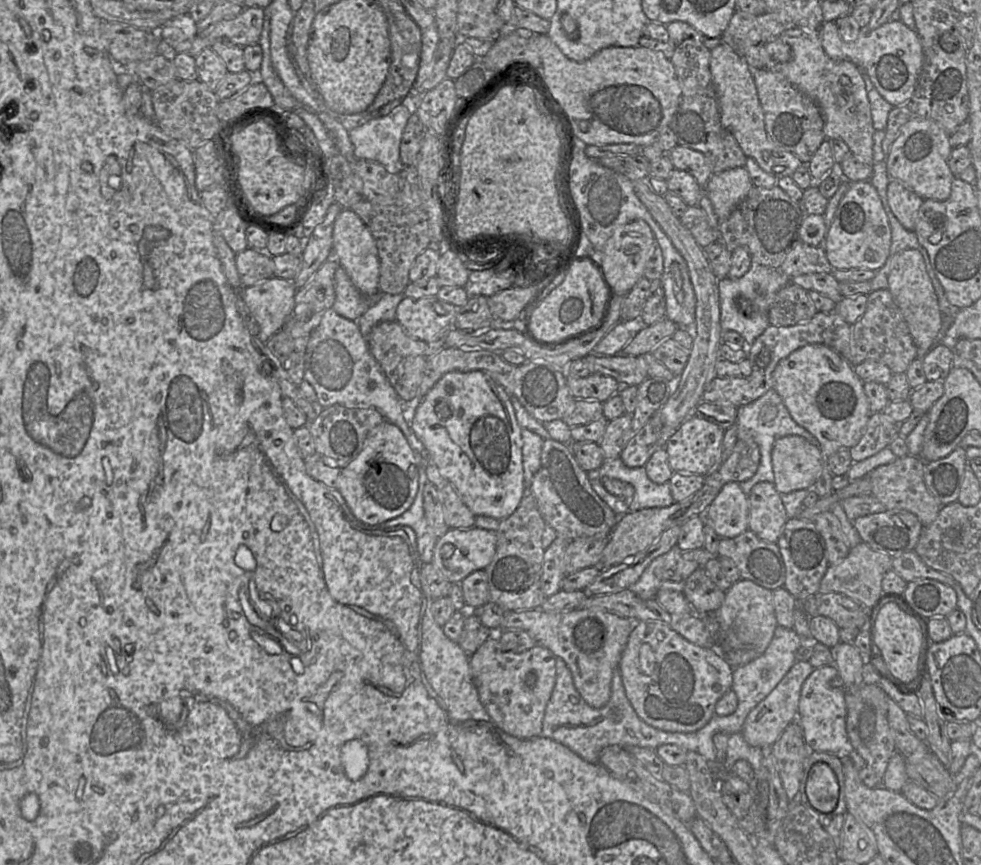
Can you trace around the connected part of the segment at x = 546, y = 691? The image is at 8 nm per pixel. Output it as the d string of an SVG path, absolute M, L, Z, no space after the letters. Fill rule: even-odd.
M495 633L469 656L469 661L478 697L492 721L515 738L542 736L545 709L556 682L556 656L541 645L520 653L506 651Z

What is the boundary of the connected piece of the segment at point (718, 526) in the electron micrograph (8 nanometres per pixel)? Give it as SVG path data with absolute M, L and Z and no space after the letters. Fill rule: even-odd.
M726 483L704 515L716 534L724 539L734 538L748 530L748 499L739 483Z

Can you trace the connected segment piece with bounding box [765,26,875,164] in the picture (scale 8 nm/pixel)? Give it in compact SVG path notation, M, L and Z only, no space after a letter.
M789 27L778 37L792 49L792 58L786 63L766 66L765 69L784 76L793 86L811 97L824 116L826 139L842 139L850 153L860 162L874 164L873 127L864 73L851 61L836 61L825 53L818 30Z

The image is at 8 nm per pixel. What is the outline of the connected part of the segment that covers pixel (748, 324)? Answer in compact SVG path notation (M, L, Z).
M752 263L749 271L739 279L723 278L718 281L720 296L720 325L723 332L738 332L750 346L770 325L769 310L776 293L759 293L761 282L767 278L773 268Z

